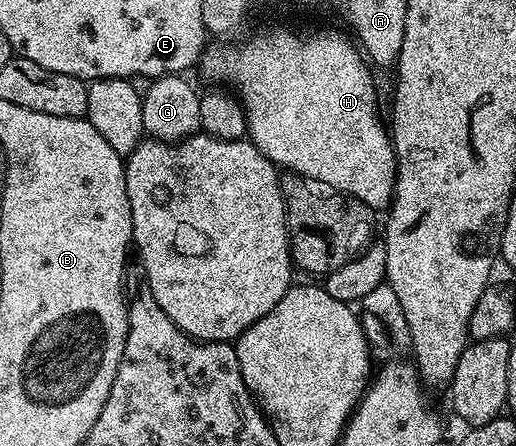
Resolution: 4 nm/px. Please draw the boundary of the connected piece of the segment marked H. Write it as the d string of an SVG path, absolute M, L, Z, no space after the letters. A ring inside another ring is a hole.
M277 28L270 36L257 36L254 40L243 41L242 44L217 42L214 43L217 44L214 48L206 47L202 51L199 69L201 68L202 74L207 79L222 80L225 83L222 85L232 86L235 89L241 106L245 109L245 121L249 123L248 139L271 163L277 165L278 169L289 174L303 176L306 180L316 182L318 185L326 184L327 187L334 188L337 192L346 192L347 195L362 200L369 208L385 210L393 202L393 191L397 181L397 155L393 153L390 129L387 127L386 121L385 124L381 121L381 108L377 105L377 84L373 81L374 69L367 63L360 47L344 31L341 32L313 32L310 36L300 36L297 32L288 32L285 28Z

